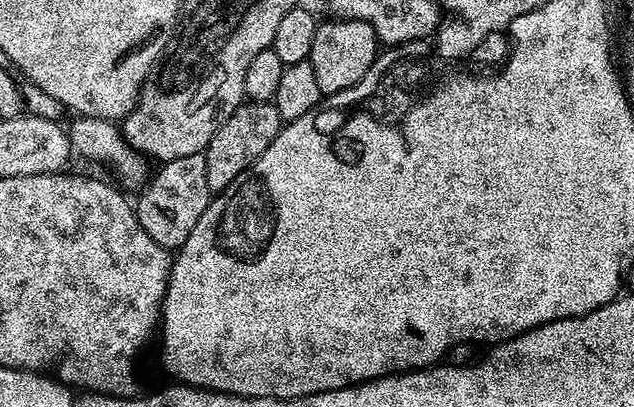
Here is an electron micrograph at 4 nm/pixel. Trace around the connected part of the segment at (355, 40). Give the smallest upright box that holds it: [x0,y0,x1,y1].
[310,18,381,97]

